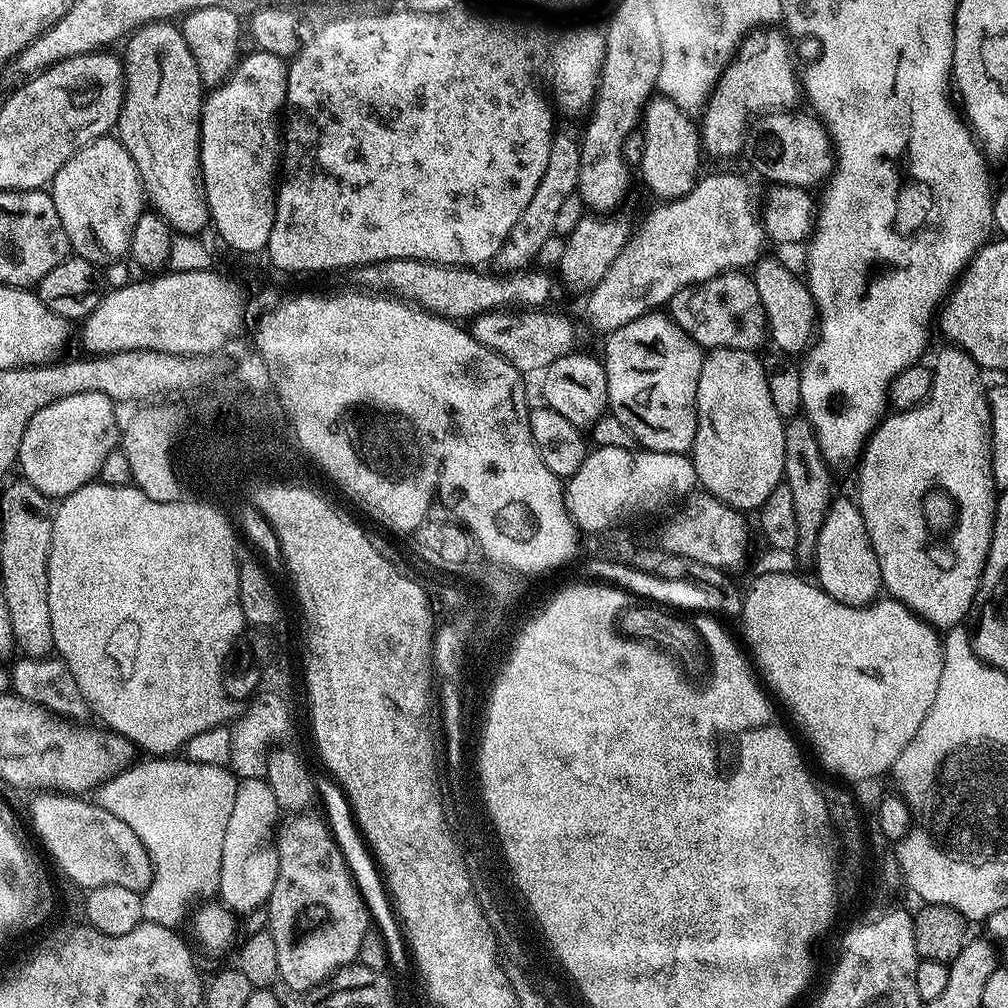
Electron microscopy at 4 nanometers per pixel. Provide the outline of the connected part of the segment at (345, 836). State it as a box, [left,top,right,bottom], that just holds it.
[315,774,409,973]

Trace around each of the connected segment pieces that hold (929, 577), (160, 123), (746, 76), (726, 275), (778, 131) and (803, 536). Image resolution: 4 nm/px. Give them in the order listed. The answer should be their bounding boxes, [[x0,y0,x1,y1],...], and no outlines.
[[858,346,998,630],[114,22,210,234],[702,26,802,156],[670,271,769,352],[756,114,834,189],[783,418,832,549]]

